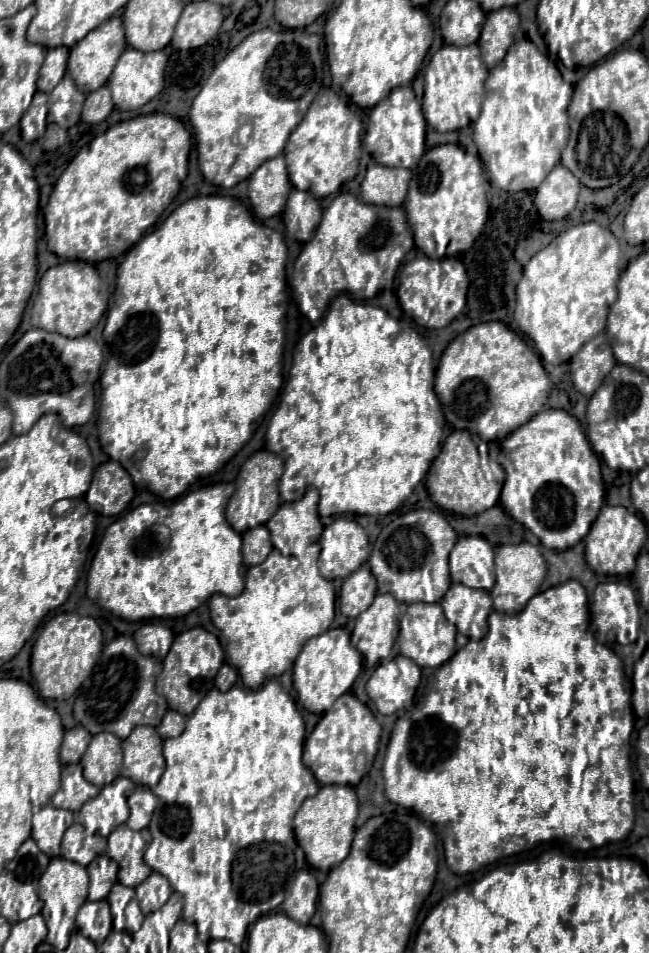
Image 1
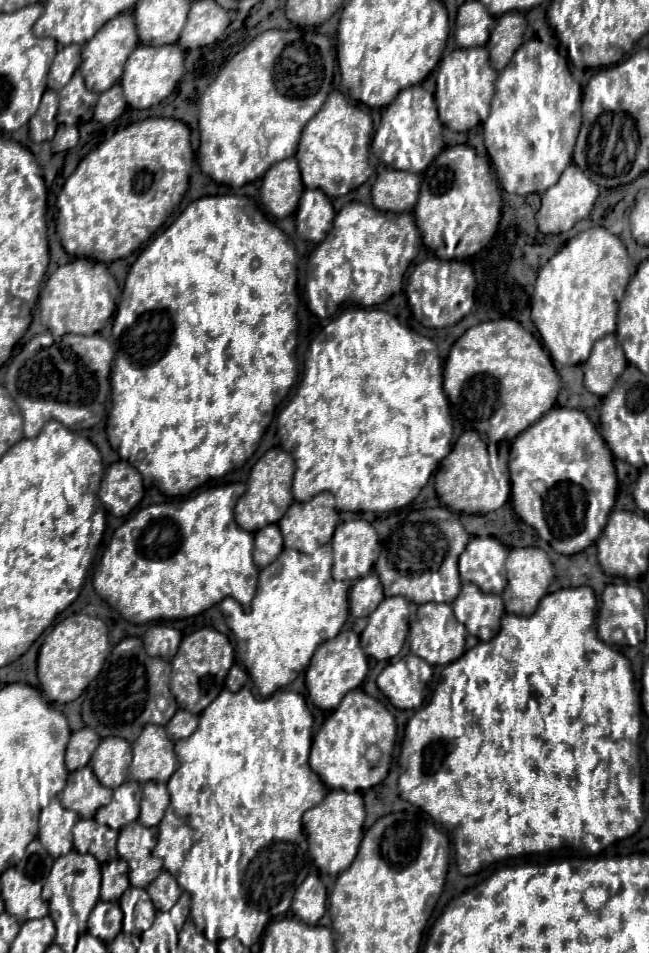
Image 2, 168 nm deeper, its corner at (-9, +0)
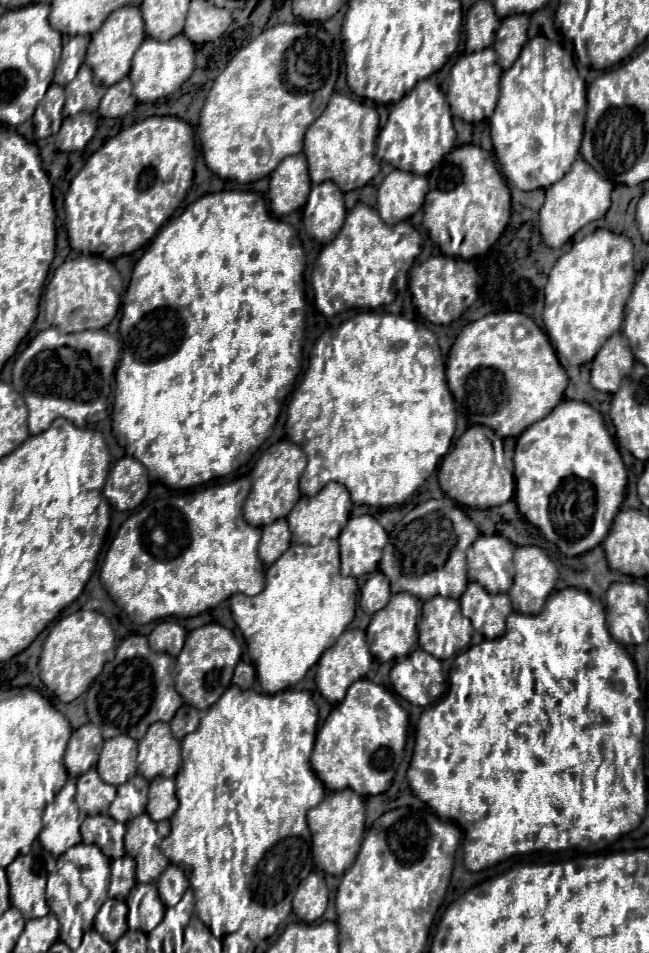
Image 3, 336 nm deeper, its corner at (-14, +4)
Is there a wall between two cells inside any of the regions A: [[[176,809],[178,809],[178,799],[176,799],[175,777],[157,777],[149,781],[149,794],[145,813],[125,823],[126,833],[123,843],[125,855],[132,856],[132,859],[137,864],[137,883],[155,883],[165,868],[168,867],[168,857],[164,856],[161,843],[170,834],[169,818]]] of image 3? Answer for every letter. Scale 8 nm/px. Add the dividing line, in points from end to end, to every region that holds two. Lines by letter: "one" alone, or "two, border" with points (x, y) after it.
A: two, border (145, 813), (156, 821), (162, 819), (168, 821)

